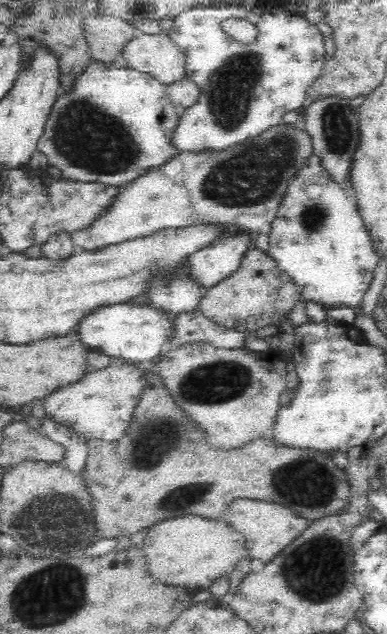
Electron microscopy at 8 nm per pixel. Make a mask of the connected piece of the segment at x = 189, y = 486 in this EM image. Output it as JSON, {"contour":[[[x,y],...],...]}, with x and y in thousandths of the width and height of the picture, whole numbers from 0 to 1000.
{"contour":[[[393,591],[388,596],[382,612],[370,621],[364,634],[351,640],[346,647],[341,666],[336,666],[336,678],[331,685],[295,699],[279,699],[258,694],[225,696],[227,719],[222,722],[220,733],[209,744],[209,757],[214,765],[225,770],[225,774],[235,782],[235,798],[243,808],[243,849],[310,849],[310,845],[341,845],[351,839],[380,839],[382,833],[398,830],[398,826],[413,826],[424,820],[439,820],[439,817],[470,817],[470,814],[486,814],[486,811],[501,811],[501,814],[522,814],[522,817],[543,817],[553,820],[558,814],[568,814],[568,808],[584,801],[584,795],[597,789],[612,785],[651,785],[651,789],[698,789],[698,792],[718,792],[729,795],[734,801],[747,801],[770,815],[780,815],[798,823],[819,822],[842,814],[884,814],[904,804],[904,785],[910,785],[907,767],[897,760],[894,746],[884,746],[863,730],[855,719],[832,718],[822,719],[814,713],[791,710],[791,713],[760,713],[760,710],[713,710],[713,707],[698,707],[705,703],[700,694],[682,688],[661,692],[651,692],[636,699],[630,708],[623,710],[550,710],[532,700],[530,688],[525,681],[504,678],[504,672],[483,662],[473,655],[473,650],[463,647],[439,618],[424,612],[424,606],[413,603],[408,591]]]}

